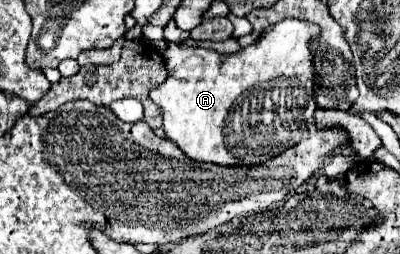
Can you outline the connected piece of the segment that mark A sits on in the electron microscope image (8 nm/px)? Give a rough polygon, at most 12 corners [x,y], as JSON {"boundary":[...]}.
{"boundary":[[286,18],[234,54],[170,48],[150,90],[192,160],[260,164],[314,116]]}

